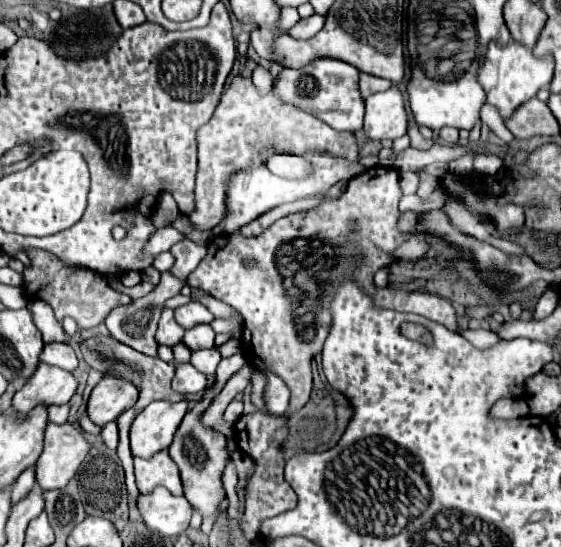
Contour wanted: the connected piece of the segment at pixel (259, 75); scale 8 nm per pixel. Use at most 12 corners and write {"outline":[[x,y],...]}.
{"outline":[[257,65],[253,83],[259,93],[269,93],[273,77],[265,67]]}

